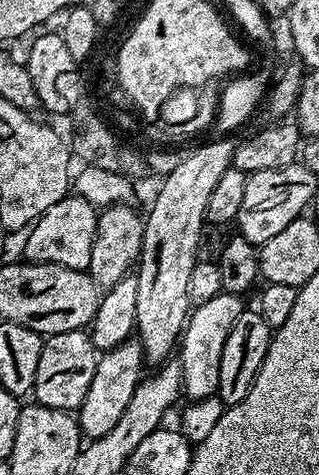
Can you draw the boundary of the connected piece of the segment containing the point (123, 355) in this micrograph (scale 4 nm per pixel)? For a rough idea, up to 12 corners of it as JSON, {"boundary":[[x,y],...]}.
{"boundary":[[136,338],[99,357],[77,423],[108,434],[144,378]]}

